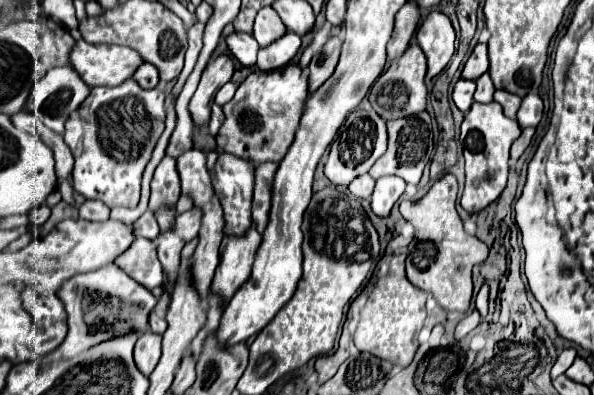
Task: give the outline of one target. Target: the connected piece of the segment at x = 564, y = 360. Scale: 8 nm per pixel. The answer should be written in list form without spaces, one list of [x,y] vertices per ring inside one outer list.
[[[573,348],[563,350],[563,352],[559,354],[559,358],[557,358],[557,362],[555,362],[555,366],[553,366],[553,370],[551,370],[551,378],[557,378],[559,374],[565,374],[565,370],[573,364],[575,356],[577,356],[577,352],[575,352]]]

